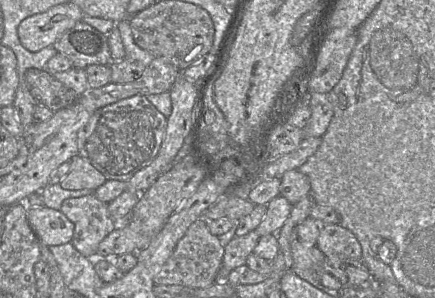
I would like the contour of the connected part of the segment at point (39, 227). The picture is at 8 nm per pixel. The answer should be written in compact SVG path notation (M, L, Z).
M46 206L28 208L28 221L40 243L48 247L73 239L74 224L60 210Z

